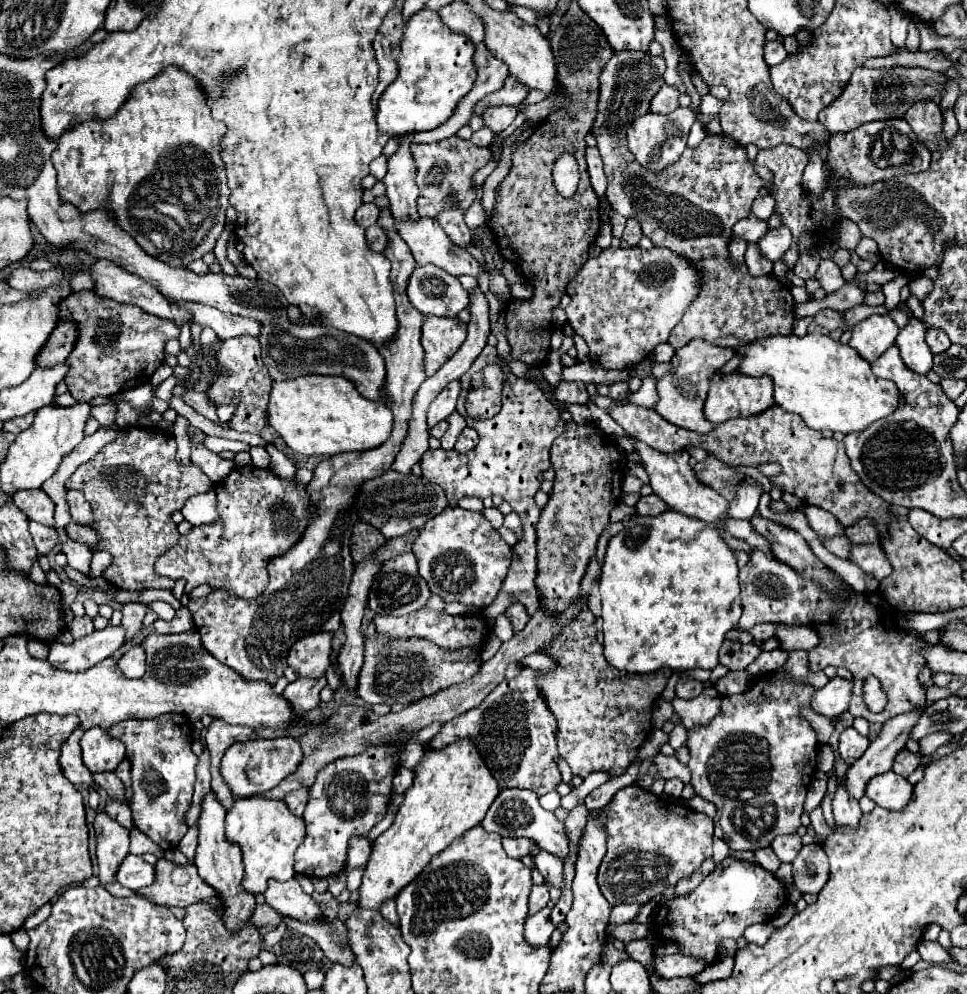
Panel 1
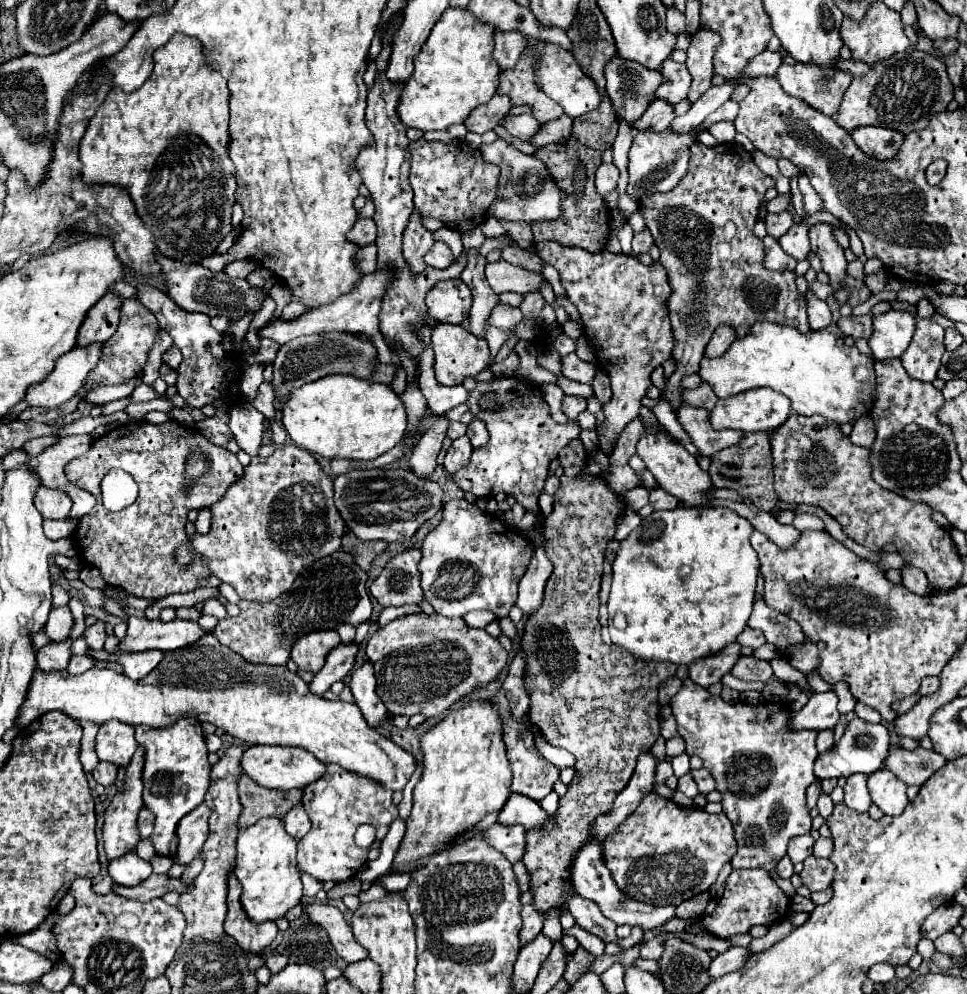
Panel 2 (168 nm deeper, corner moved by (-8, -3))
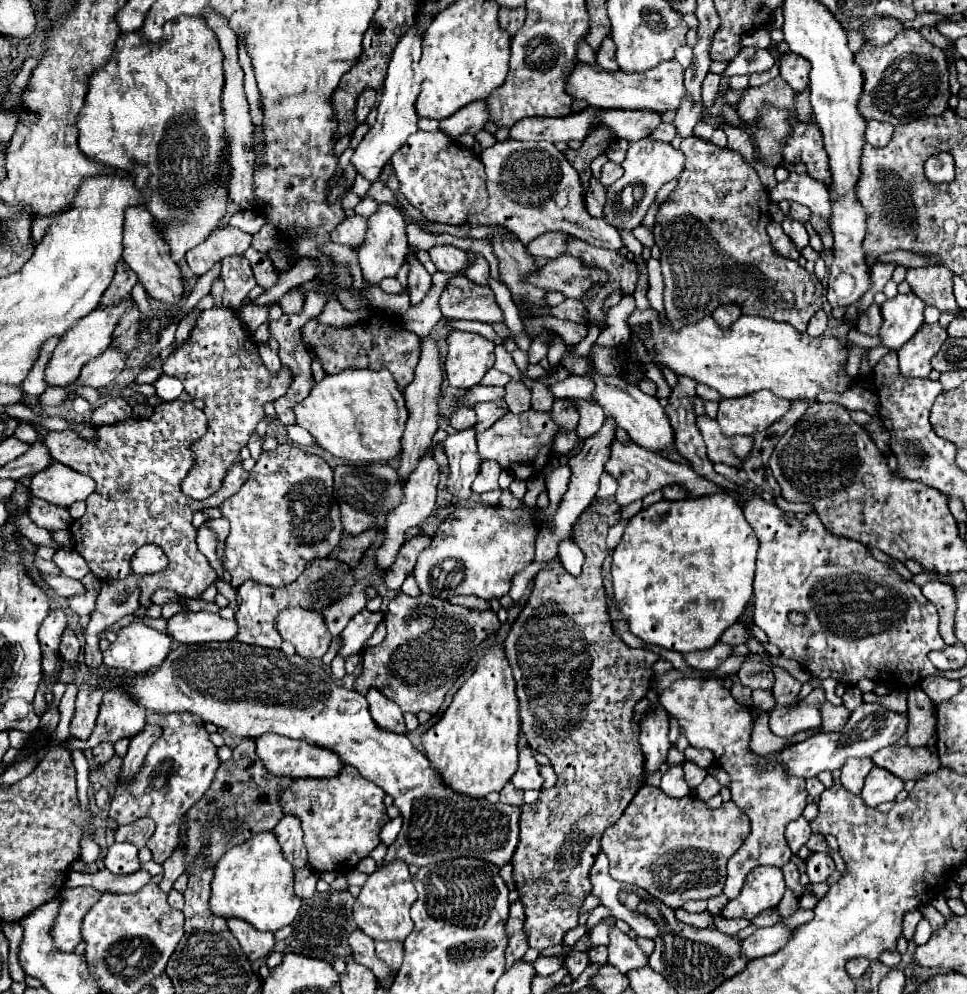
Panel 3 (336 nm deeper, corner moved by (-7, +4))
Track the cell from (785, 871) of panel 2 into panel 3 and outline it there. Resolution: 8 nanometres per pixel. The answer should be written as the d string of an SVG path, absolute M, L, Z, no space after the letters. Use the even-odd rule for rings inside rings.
M787 862L781 870L783 870L783 874L785 874L787 886L795 892L795 896L801 896L801 894L803 894L803 886L799 884L799 872L797 872L797 866L795 866L793 862Z

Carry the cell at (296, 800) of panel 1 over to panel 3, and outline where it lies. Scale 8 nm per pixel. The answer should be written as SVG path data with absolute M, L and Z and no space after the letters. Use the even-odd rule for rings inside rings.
M285 814L273 832L277 834L277 840L283 848L283 854L293 864L293 868L297 868L297 870L305 868L309 862L307 862L307 850L303 844L301 820L297 820L297 816Z

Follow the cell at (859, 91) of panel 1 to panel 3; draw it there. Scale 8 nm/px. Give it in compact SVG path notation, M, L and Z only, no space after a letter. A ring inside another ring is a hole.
M903 30L895 40L881 48L863 46L855 54L855 62L863 72L863 94L859 100L863 118L899 126L947 108L951 90L945 52L929 44L917 30Z

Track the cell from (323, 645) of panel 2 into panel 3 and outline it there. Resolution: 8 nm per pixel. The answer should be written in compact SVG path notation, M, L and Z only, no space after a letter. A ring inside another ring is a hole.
M287 608L281 612L277 630L281 638L291 642L297 654L307 660L319 660L333 640L323 616L317 612L305 612L305 608Z

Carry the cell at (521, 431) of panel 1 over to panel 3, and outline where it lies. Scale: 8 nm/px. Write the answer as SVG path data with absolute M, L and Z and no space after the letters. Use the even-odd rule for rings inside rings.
M527 410L521 414L507 412L487 432L477 434L477 448L481 460L495 460L503 470L509 470L515 478L527 480L535 472L541 472L549 462L551 446L561 428L553 422L551 412Z

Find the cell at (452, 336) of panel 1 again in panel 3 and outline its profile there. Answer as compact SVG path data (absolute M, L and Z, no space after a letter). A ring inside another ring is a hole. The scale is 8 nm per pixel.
M451 330L447 334L445 374L453 388L471 388L493 366L495 344L481 334Z

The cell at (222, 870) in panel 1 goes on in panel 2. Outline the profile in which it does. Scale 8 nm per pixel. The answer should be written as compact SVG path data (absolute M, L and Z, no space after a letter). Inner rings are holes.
M230 875L230 885L228 885L228 915L224 921L224 931L236 939L236 943L246 951L260 955L278 935L278 927L272 921L266 921L262 925L250 923L246 919L246 913L242 911L240 905L240 883Z

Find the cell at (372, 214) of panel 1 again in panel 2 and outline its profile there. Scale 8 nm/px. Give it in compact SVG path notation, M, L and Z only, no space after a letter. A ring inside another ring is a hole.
M358 219L356 225L348 231L346 239L350 239L350 243L356 243L358 247L374 243L374 239L376 239L376 223L372 219Z

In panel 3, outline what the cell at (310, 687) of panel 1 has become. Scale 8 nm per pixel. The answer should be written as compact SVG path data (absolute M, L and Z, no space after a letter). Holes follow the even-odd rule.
M359 612L349 624L347 628L341 632L341 648L337 652L337 656L341 658L347 658L351 654L357 654L363 650L365 642L369 640L369 636L373 634L373 630L377 628L377 624L383 620L381 612Z

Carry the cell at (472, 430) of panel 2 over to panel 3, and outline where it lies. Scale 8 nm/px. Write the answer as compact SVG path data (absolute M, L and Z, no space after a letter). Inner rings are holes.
M501 400L501 402L483 402L483 404L473 406L473 410L477 414L477 424L475 424L477 432L489 430L497 422L497 418L501 418L505 412L509 412L505 400Z

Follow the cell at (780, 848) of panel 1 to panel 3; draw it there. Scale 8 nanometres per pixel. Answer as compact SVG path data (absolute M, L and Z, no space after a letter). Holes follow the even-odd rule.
M803 816L787 824L785 838L787 838L789 848L791 848L793 854L797 854L801 846L805 846L805 842L809 840L809 836L811 836L811 826L809 826L809 822Z

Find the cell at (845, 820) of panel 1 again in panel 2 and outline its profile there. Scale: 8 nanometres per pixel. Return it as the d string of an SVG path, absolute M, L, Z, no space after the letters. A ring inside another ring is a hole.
M850 775L844 785L844 803L858 813L866 813L872 805L870 793L866 789L866 779L868 775Z

